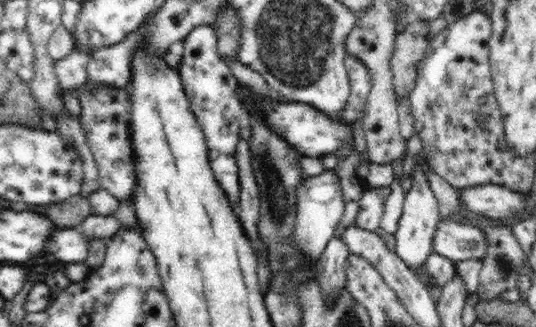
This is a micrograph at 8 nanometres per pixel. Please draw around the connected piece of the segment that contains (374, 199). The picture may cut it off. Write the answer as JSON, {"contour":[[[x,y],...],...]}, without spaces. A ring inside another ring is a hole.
{"contour":[[[367,187],[359,200],[359,211],[355,224],[364,230],[374,232],[380,226],[380,220],[384,212],[384,202],[390,194],[390,187]]]}

